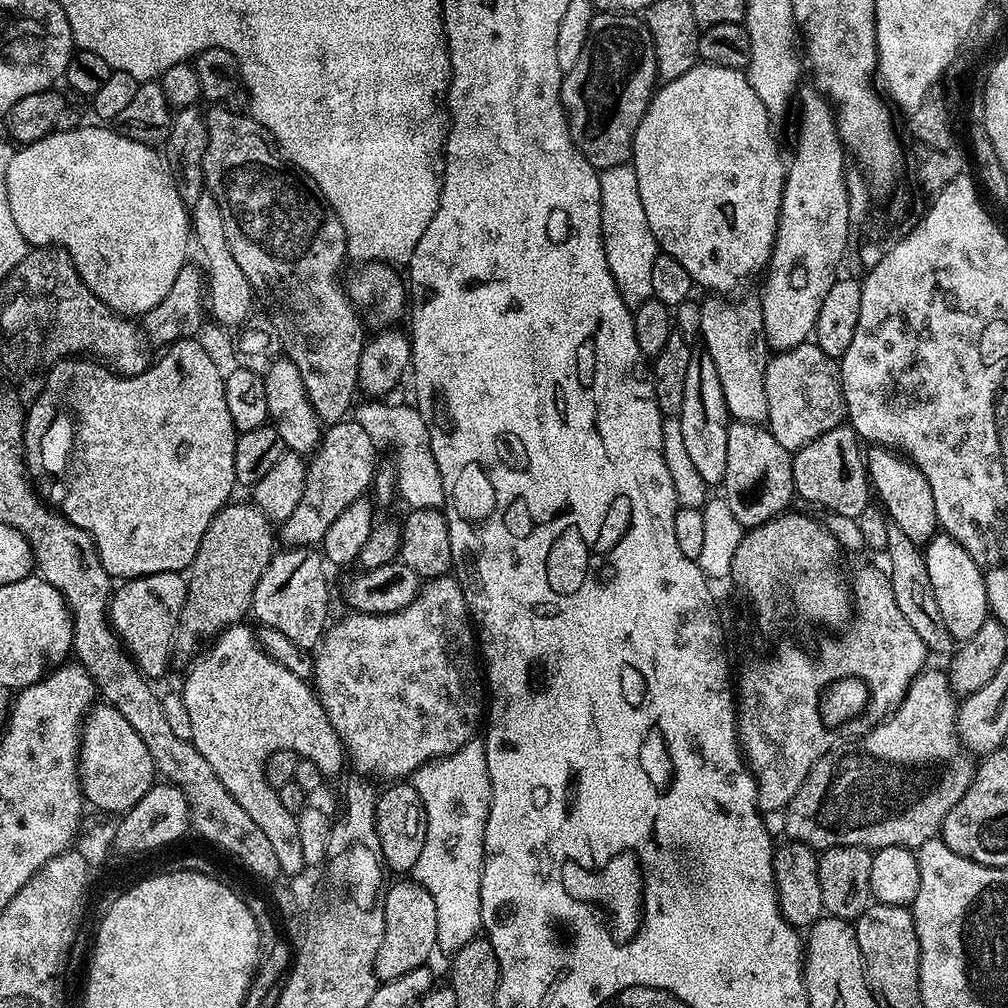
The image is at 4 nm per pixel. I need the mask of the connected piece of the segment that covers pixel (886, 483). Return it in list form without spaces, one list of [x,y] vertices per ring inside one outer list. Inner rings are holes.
[[[872,446],[866,452],[866,467],[871,487],[880,495],[879,503],[882,505],[889,521],[896,523],[900,530],[906,534],[916,545],[923,546],[937,535],[938,525],[936,522],[936,511],[934,510],[934,494],[930,494],[930,482],[926,482],[926,474],[918,470],[907,456],[899,451],[883,446]]]

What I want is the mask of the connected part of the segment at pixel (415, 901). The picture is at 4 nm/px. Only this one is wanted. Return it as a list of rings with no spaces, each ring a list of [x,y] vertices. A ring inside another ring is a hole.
[[[412,878],[397,880],[400,881],[384,893],[384,933],[376,959],[376,979],[380,982],[397,980],[410,970],[425,967],[432,952],[437,951],[438,910],[434,910],[434,898],[430,898],[430,890]]]

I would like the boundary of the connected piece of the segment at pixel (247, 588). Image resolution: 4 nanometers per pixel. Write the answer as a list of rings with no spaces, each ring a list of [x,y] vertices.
[[[250,502],[236,503],[223,506],[211,520],[199,543],[194,562],[187,569],[186,601],[182,604],[173,644],[179,657],[191,657],[202,638],[211,639],[247,617],[258,580],[275,553],[276,532],[268,516]]]

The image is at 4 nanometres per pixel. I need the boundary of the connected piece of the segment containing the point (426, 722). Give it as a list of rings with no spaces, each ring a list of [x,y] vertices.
[[[451,575],[438,576],[429,579],[420,589],[420,595],[397,612],[375,616],[369,612],[353,611],[352,616],[344,616],[340,621],[333,623],[324,633],[324,639],[318,645],[318,651],[314,656],[314,691],[320,699],[322,710],[326,710],[326,718],[330,726],[338,734],[338,738],[344,744],[346,756],[352,759],[352,764],[357,773],[368,778],[385,776],[385,781],[396,782],[401,778],[411,777],[423,764],[432,760],[440,760],[443,756],[449,756],[458,751],[466,742],[470,742],[476,735],[476,727],[481,727],[482,717],[486,712],[486,684],[482,679],[482,668],[478,663],[478,640],[474,635],[474,625],[468,614],[466,598],[460,589],[459,580]]]

